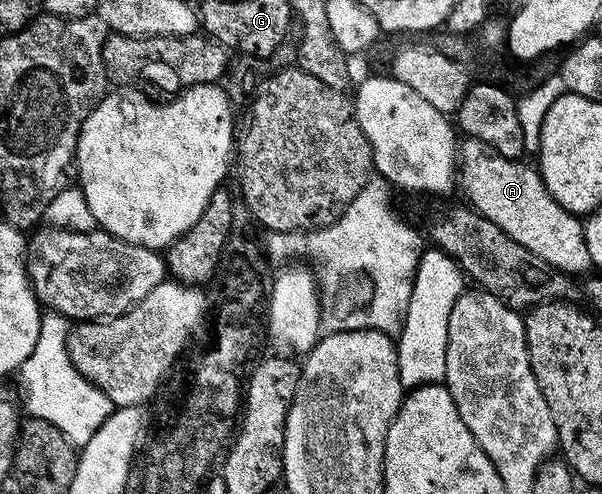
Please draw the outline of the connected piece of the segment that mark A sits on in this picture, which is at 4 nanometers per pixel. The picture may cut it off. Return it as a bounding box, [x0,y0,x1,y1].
[456,138,586,272]

